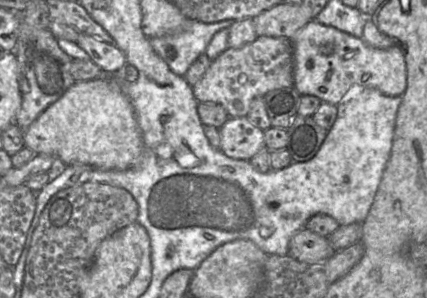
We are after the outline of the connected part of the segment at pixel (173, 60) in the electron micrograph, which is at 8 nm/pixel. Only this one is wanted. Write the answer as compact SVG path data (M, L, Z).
M186 19L181 31L172 35L150 38L153 50L179 76L185 76L190 65L205 53L212 37L220 30L229 28L235 20L203 23Z

